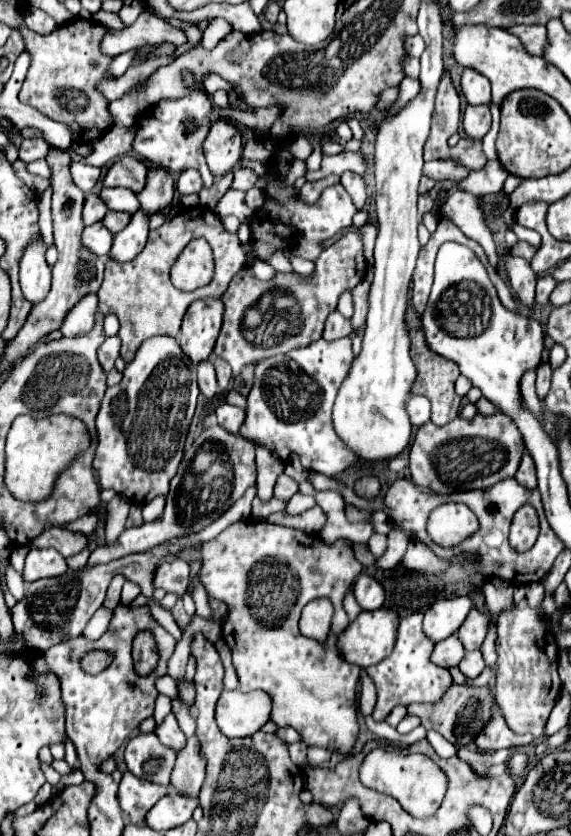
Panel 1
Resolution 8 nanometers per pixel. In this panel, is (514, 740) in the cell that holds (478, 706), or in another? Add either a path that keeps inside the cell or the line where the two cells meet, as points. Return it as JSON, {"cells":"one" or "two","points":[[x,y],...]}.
{"cells":"two","points":[[472,747],[474,737],[483,728],[483,724],[490,720],[495,706]]}

